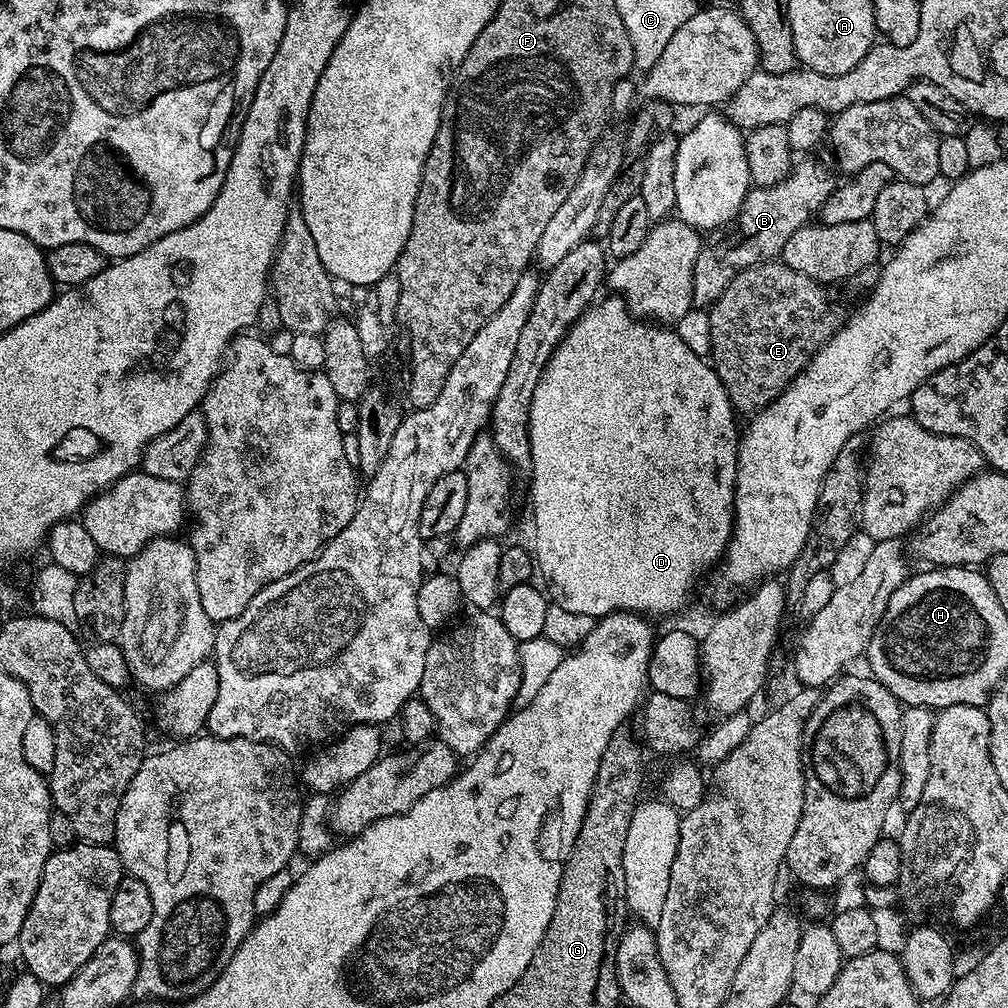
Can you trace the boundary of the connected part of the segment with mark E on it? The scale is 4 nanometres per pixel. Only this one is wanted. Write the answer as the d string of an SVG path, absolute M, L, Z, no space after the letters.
M765 262L763 264L755 264L746 270L742 270L732 279L727 286L722 290L722 294L717 300L707 309L708 317L710 318L710 363L715 368L718 378L722 382L722 386L726 390L726 394L730 398L733 409L737 413L755 414L761 408L765 408L770 402L774 402L774 398L778 398L778 394L782 394L782 390L797 374L804 369L808 359L815 354L819 348L831 338L836 329L842 323L842 316L836 313L836 308L832 304L828 304L829 289L821 284L818 280L806 278L806 274L798 274L798 270L790 270L790 266L786 266L783 262Z

